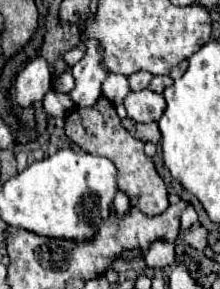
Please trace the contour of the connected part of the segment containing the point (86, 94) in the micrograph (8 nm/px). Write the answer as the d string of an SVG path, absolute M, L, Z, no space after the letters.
M86 40L86 56L72 68L76 86L70 92L70 98L80 108L96 104L96 100L102 96L102 82L106 80L108 74L104 72L100 62L102 56L98 44L94 40Z

